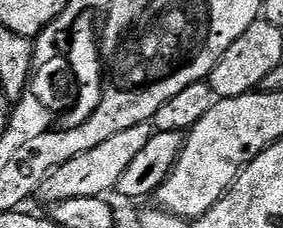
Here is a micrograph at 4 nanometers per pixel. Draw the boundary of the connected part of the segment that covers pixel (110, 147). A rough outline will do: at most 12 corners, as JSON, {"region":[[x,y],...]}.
{"region":[[140,122],[42,180],[46,204],[99,198],[119,176],[154,132]]}

